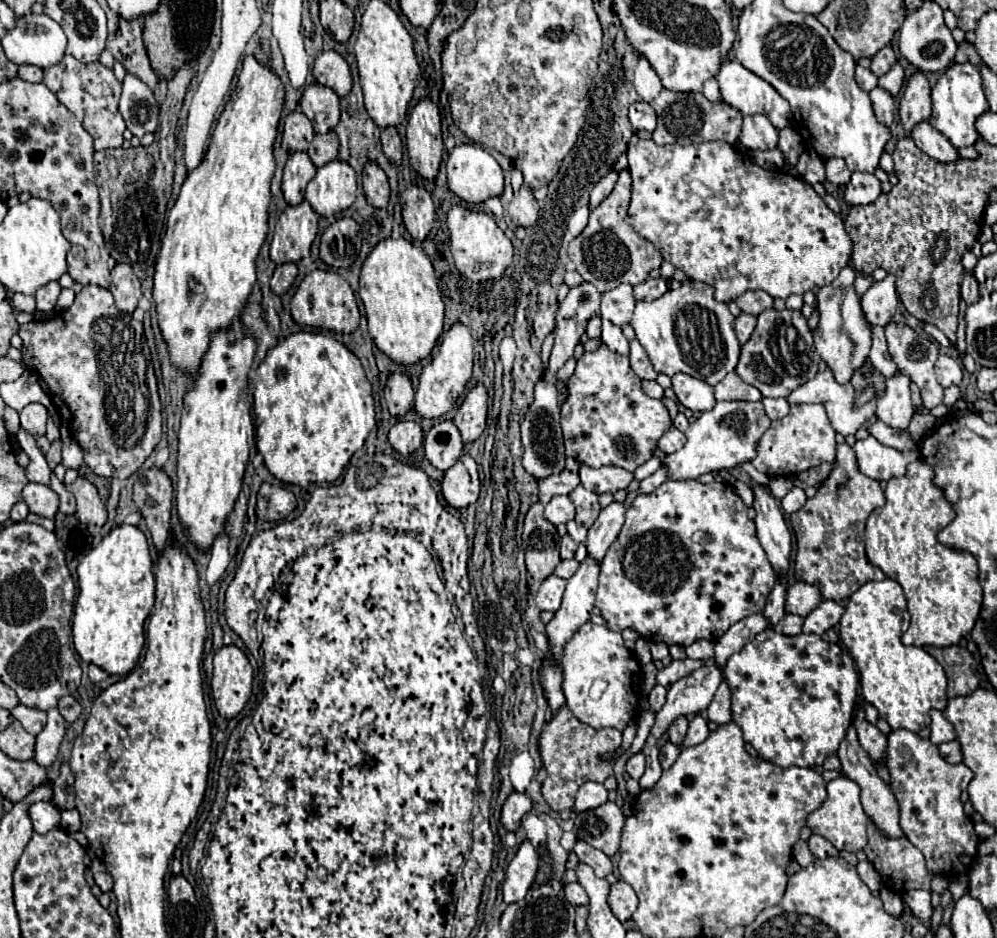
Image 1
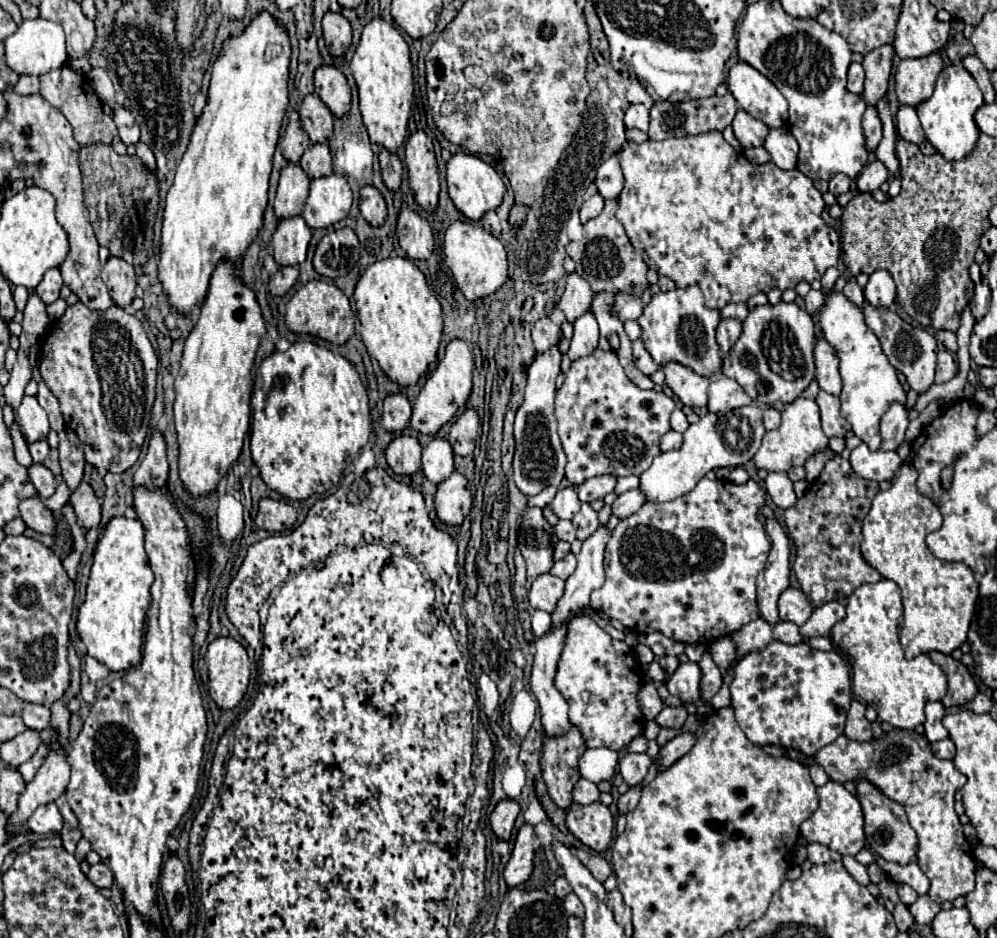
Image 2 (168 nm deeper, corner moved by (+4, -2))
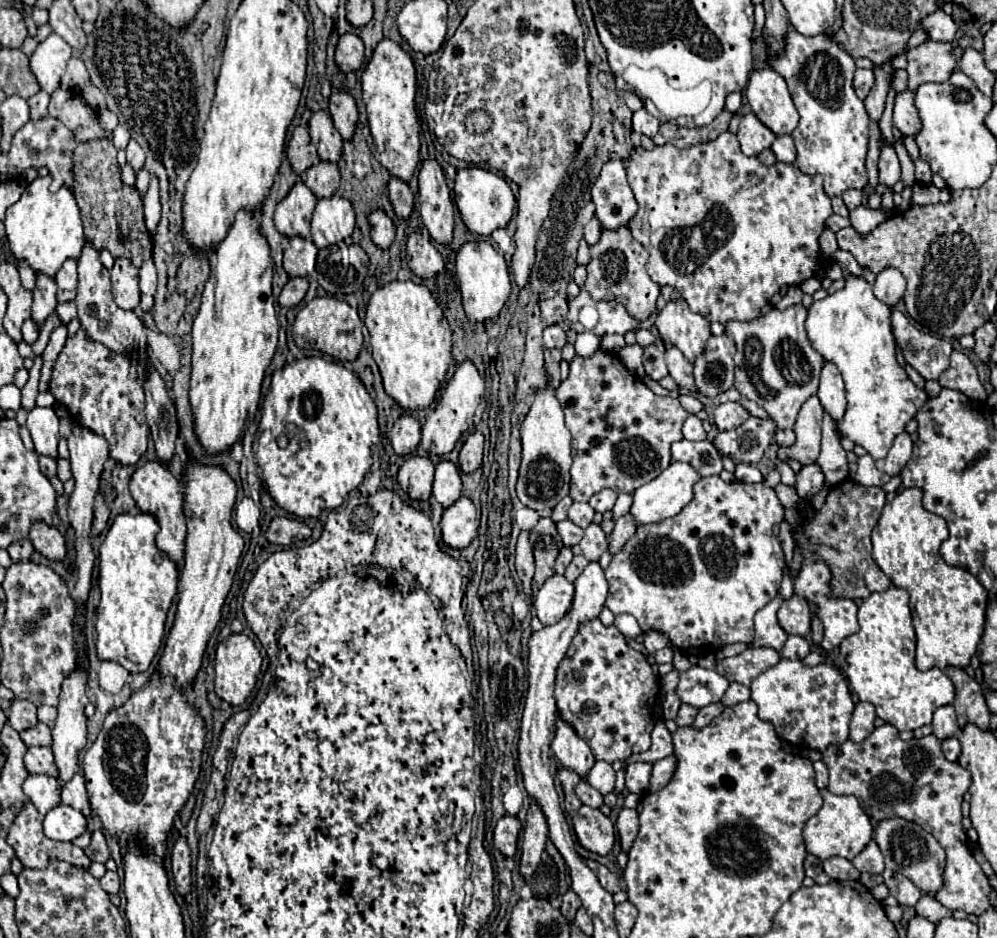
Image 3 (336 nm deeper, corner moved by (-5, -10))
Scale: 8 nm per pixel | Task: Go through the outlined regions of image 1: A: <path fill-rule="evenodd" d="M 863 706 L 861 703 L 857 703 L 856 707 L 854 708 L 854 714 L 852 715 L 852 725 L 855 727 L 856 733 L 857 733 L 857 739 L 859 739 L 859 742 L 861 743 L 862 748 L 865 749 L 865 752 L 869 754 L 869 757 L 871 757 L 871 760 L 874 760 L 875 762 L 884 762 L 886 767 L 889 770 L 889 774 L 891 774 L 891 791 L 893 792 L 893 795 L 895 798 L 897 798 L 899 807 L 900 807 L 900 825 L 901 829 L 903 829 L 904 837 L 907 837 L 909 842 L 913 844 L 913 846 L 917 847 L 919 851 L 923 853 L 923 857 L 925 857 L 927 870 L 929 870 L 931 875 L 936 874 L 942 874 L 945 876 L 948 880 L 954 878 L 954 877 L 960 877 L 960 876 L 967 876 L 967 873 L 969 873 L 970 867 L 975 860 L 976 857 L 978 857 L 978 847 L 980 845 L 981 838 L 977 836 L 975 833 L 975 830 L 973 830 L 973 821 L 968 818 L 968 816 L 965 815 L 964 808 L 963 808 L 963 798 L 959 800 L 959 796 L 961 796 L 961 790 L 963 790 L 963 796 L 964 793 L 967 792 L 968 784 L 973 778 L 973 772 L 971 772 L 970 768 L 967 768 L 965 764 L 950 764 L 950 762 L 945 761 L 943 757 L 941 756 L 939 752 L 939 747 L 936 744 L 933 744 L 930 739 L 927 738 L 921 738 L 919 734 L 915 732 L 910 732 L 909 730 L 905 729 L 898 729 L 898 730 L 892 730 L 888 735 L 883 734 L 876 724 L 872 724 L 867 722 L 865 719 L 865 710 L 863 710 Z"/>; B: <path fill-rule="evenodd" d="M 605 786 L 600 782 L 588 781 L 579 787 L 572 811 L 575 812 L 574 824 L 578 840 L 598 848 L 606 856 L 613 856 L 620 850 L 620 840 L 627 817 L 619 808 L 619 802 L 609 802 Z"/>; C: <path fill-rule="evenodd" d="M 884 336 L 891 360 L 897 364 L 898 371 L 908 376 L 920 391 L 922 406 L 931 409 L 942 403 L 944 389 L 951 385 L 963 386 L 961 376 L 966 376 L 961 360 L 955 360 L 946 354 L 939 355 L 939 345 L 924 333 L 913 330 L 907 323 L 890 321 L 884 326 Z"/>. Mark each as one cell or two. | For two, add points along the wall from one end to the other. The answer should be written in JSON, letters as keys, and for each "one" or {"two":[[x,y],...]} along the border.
{"A":{"two":[[887,735],[886,748],[883,761]]},"B":{"two":[[608,801],[591,808],[575,813]]},"C":{"two":[[938,354],[934,364],[934,371],[937,381],[944,388]]}}

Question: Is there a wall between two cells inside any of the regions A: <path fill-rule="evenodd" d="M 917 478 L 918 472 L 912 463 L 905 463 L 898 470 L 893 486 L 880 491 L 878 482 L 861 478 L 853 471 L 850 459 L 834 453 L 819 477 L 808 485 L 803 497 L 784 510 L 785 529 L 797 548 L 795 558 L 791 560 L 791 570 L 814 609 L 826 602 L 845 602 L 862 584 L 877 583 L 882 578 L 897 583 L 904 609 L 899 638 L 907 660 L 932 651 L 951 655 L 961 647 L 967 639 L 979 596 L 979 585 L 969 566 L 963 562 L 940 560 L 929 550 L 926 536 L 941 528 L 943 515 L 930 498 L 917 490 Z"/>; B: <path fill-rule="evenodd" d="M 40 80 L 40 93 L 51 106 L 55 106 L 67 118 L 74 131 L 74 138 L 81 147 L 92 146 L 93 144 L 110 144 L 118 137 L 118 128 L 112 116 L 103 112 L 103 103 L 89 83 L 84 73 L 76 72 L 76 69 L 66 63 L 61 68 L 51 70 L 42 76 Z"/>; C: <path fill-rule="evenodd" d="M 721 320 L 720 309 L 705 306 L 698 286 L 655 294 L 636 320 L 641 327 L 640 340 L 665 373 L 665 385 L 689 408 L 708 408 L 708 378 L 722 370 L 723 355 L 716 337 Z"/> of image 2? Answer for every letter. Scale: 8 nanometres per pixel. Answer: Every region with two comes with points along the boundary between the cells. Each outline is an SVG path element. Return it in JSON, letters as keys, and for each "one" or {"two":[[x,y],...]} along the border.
{"A":{"two":[[879,490],[872,498],[870,508],[862,519],[859,549],[862,557],[882,577]]},"B":"one","C":{"two":[[662,367],[669,362],[681,363],[707,379]]}}

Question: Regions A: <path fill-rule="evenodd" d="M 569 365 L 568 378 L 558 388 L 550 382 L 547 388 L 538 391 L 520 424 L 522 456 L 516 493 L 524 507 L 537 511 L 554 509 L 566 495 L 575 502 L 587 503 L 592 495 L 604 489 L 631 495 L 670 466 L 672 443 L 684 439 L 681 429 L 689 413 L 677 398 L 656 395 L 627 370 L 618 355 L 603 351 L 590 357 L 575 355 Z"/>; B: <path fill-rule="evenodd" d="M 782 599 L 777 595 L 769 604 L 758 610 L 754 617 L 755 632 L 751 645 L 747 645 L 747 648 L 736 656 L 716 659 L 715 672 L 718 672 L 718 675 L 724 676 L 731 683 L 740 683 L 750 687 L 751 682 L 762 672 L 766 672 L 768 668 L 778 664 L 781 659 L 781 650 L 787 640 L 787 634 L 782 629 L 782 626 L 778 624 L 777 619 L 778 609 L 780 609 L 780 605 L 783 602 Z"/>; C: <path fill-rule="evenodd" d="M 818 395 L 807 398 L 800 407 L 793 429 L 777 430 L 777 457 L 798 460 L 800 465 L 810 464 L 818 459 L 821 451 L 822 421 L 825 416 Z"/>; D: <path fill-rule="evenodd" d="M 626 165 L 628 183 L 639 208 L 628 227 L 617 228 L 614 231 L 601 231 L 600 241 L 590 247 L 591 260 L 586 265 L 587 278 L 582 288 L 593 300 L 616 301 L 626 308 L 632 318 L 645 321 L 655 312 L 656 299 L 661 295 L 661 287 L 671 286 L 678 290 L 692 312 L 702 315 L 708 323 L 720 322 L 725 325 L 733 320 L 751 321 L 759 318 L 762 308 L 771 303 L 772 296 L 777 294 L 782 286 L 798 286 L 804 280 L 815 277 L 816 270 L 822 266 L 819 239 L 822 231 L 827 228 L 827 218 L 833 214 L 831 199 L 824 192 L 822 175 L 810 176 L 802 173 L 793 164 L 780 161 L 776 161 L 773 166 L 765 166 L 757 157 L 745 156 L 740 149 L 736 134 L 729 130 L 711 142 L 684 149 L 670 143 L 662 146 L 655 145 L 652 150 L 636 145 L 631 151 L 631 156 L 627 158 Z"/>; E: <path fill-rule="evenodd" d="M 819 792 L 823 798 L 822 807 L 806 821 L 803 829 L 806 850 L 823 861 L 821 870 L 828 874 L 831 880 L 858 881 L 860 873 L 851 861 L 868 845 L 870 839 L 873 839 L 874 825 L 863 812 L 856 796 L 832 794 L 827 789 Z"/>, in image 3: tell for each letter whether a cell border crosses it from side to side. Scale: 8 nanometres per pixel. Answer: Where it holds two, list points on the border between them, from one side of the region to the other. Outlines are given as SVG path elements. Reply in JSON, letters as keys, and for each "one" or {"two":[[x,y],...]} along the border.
{"A":{"two":[[555,388],[554,395],[570,433],[569,494]]},"B":{"two":[[750,646],[771,647],[780,654]]},"C":{"two":[[793,429],[795,434],[793,444],[791,446],[778,447]]},"D":{"two":[[628,227],[631,235],[648,253],[646,271],[660,287]]},"E":{"two":[[851,860],[840,855],[834,855],[823,861]]}}

